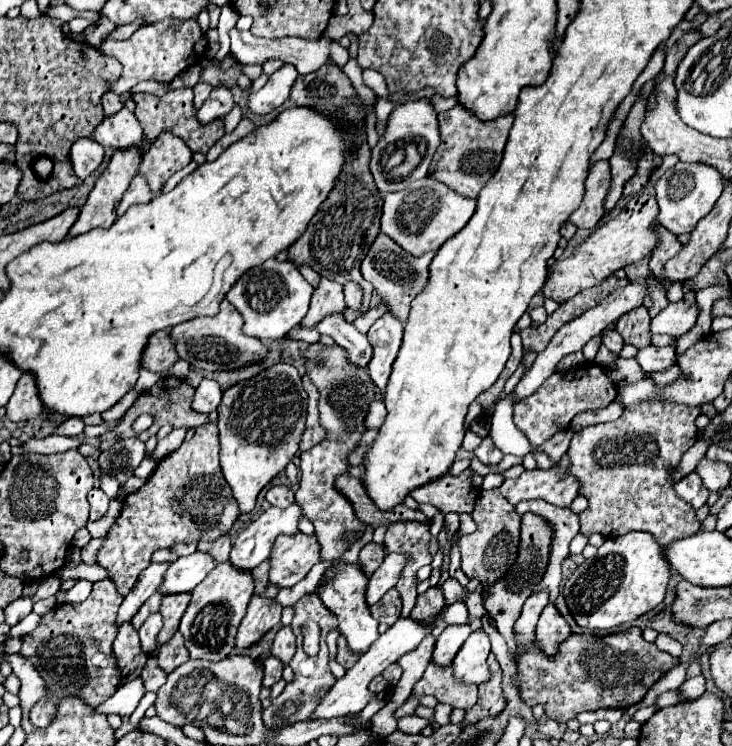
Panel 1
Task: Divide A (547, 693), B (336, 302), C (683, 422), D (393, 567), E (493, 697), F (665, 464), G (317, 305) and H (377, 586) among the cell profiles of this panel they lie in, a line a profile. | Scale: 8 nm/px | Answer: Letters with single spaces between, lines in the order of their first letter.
A
B G
C F
D H
E

